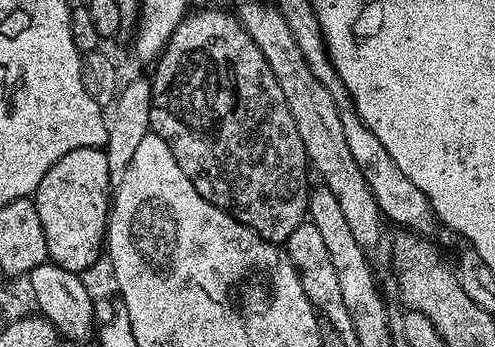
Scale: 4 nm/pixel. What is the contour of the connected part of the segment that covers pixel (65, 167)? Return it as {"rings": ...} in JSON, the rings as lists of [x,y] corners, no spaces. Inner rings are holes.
{"rings":[[[81,147],[72,149],[72,153],[64,153],[64,157],[60,157],[60,161],[56,161],[48,173],[44,173],[44,181],[40,181],[32,198],[36,213],[40,213],[40,226],[44,228],[44,245],[48,245],[47,260],[60,265],[60,269],[86,273],[97,261],[98,254],[103,254],[106,224],[112,210],[112,188],[105,150],[101,147]]]}

